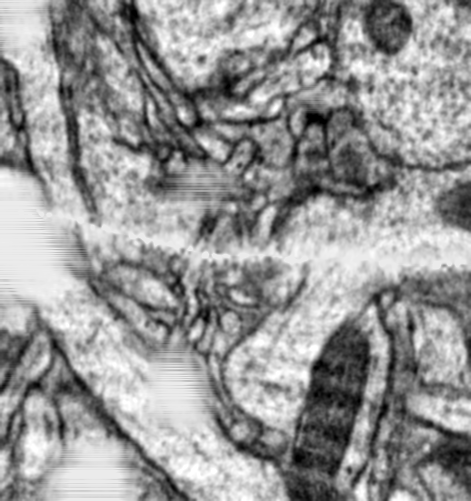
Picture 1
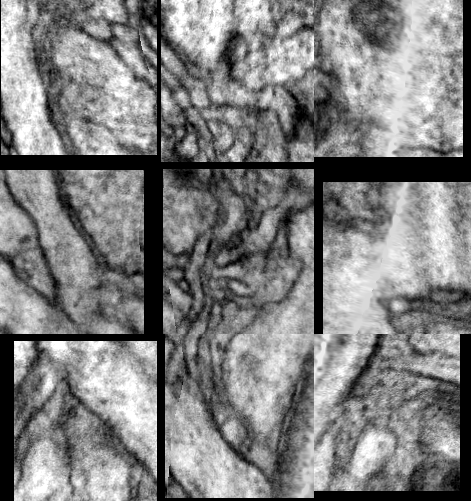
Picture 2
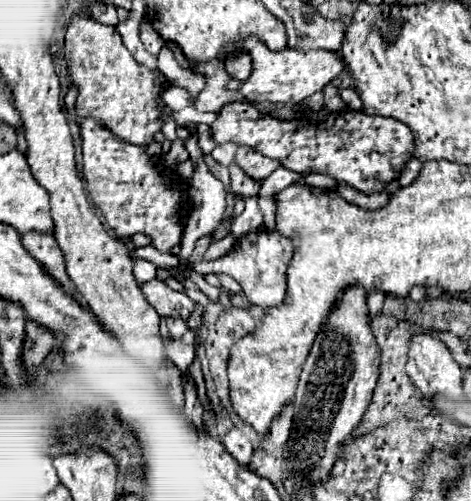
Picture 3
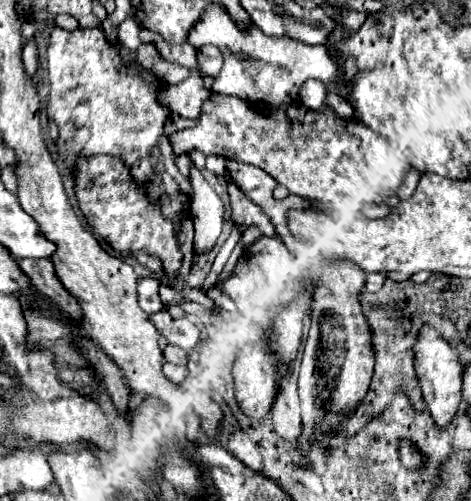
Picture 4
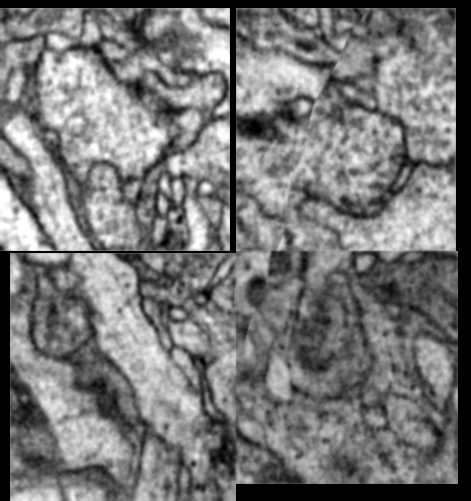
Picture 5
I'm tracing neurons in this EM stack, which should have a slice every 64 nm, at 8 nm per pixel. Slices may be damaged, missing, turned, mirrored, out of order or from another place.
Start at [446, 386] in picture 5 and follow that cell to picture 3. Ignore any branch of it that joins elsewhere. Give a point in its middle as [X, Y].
[430, 366]

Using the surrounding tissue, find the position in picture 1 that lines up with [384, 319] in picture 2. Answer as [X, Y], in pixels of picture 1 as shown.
[376, 317]

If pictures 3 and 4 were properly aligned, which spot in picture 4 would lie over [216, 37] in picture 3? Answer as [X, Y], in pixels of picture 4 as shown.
[192, 25]

